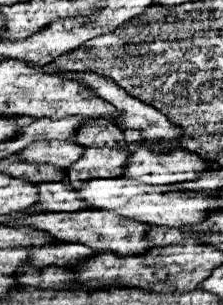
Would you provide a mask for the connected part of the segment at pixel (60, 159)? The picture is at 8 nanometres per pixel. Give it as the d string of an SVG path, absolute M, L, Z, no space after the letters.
M34 141L16 155L26 163L50 163L56 169L68 169L82 155L82 145L74 141Z

